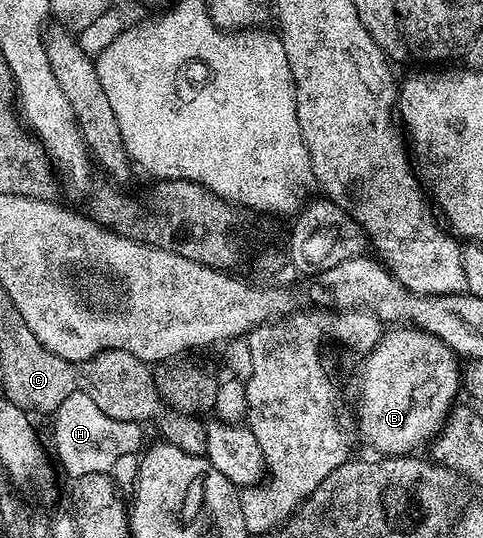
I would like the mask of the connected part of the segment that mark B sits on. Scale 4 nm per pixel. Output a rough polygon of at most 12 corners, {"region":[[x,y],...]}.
{"region":[[391,328],[362,359],[359,434],[407,456],[442,431],[460,359]]}

